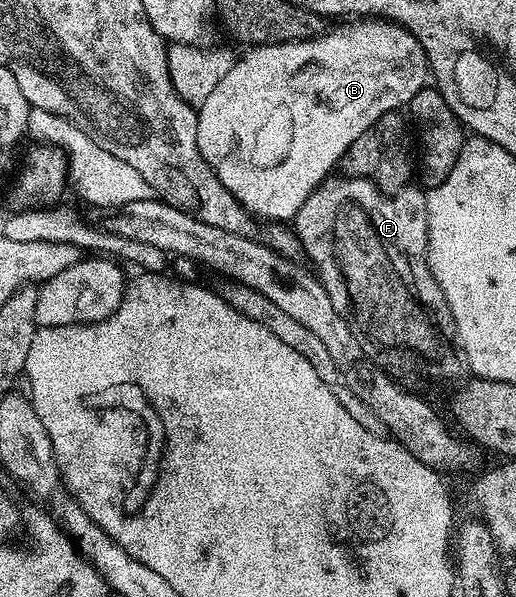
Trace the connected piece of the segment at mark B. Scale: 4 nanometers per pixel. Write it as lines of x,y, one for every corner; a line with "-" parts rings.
357,17
352,21
345,21
342,27
326,30
324,34
317,35
313,39
295,40
291,43
263,44
250,46
245,56
234,62
227,77
217,80
215,89
196,108
197,112
197,144
199,153
206,159
217,174
217,179
240,202
250,216
262,215
269,221
293,221
296,220
303,201
307,201
310,195
320,183
330,178
332,167
336,168
341,158
347,153
347,149
355,141
355,137
367,133
379,117
383,117
392,111
401,111
408,105
412,98
426,86
427,76
430,74
429,60
425,50
419,45
417,38
406,27
392,21
378,21
373,17

